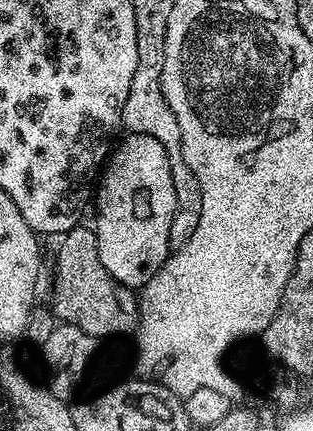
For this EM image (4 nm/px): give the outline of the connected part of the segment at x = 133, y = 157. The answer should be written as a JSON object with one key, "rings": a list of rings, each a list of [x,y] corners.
{"rings":[[[126,132],[124,136],[116,142],[115,148],[110,152],[99,173],[99,184],[95,189],[95,205],[97,201],[97,225],[95,224],[95,232],[97,235],[99,259],[103,263],[103,267],[107,267],[107,271],[120,285],[126,285],[127,288],[137,291],[152,279],[155,271],[159,271],[159,267],[163,267],[163,263],[169,260],[171,256],[169,240],[171,239],[172,217],[177,210],[177,200],[175,199],[175,183],[171,183],[171,163],[167,163],[167,151],[163,151],[163,146],[156,139],[151,139],[151,135]]]}

